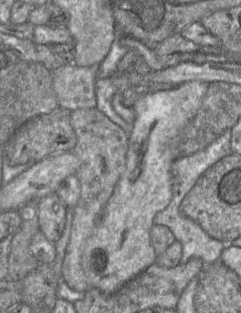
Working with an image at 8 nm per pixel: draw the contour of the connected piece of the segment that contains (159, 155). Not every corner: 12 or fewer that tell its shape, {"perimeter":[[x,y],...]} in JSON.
{"perimeter":[[209,84],[133,104],[126,167],[82,253],[114,293],[157,261],[171,140]]}

